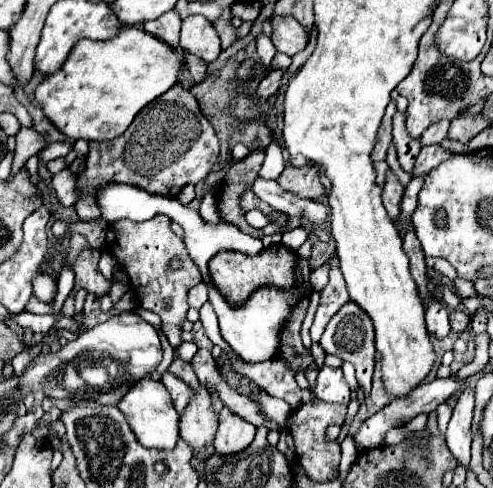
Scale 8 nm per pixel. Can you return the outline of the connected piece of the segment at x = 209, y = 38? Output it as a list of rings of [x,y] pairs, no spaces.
[[[191,15],[181,25],[181,49],[187,49],[205,63],[213,63],[221,53],[219,35],[205,17]]]

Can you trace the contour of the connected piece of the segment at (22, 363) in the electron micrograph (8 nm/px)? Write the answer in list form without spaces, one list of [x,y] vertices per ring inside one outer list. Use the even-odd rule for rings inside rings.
[[[27,347],[23,353],[19,353],[15,359],[13,359],[13,369],[15,369],[15,373],[19,375],[19,373],[23,373],[23,369],[27,369],[27,365],[31,365],[31,361],[35,359],[35,355],[31,353],[31,349]]]

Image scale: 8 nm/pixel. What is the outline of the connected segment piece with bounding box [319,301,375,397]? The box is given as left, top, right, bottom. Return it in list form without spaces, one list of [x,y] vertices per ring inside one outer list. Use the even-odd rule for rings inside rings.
[[[349,301],[347,305],[341,307],[341,311],[329,321],[319,345],[331,353],[331,355],[339,355],[343,361],[353,363],[355,371],[357,371],[357,381],[365,393],[365,397],[369,397],[371,391],[371,375],[373,375],[373,365],[375,365],[375,341],[373,341],[373,323],[367,317],[367,313],[363,309],[359,309],[353,301]]]

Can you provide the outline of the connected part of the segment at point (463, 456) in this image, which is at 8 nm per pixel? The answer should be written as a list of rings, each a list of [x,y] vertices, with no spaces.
[[[465,389],[453,409],[453,417],[447,427],[447,447],[461,467],[469,469],[471,461],[471,419],[473,419],[475,397],[473,391]]]

